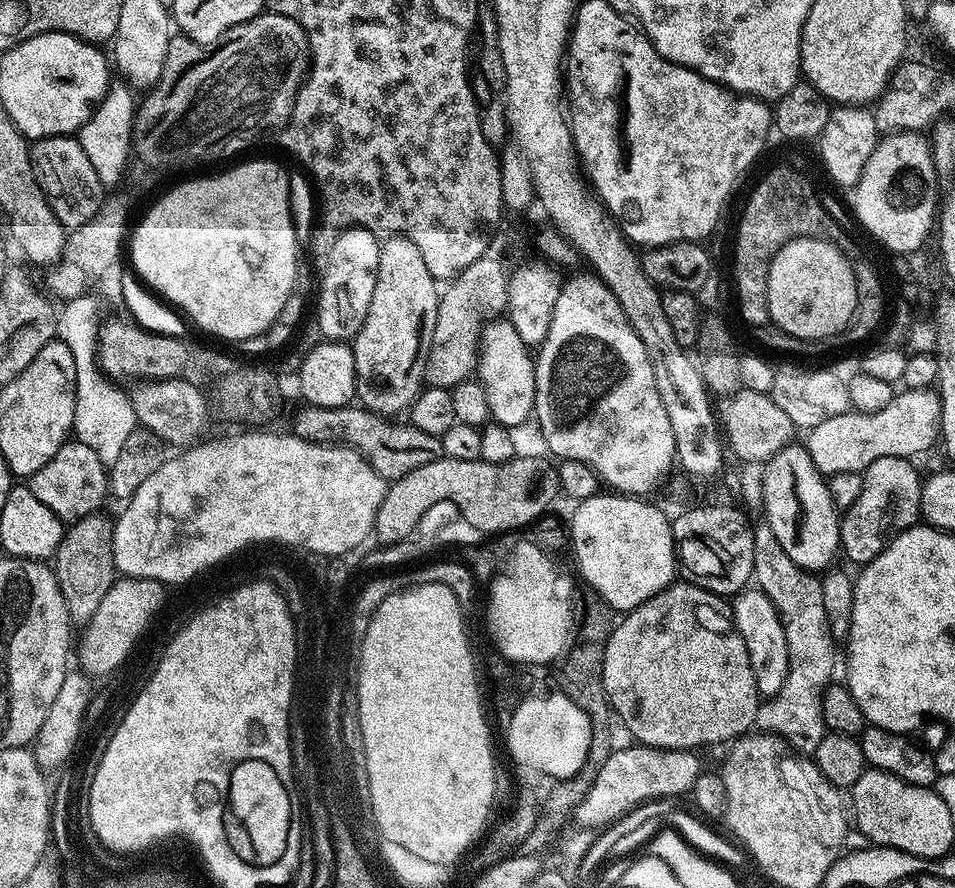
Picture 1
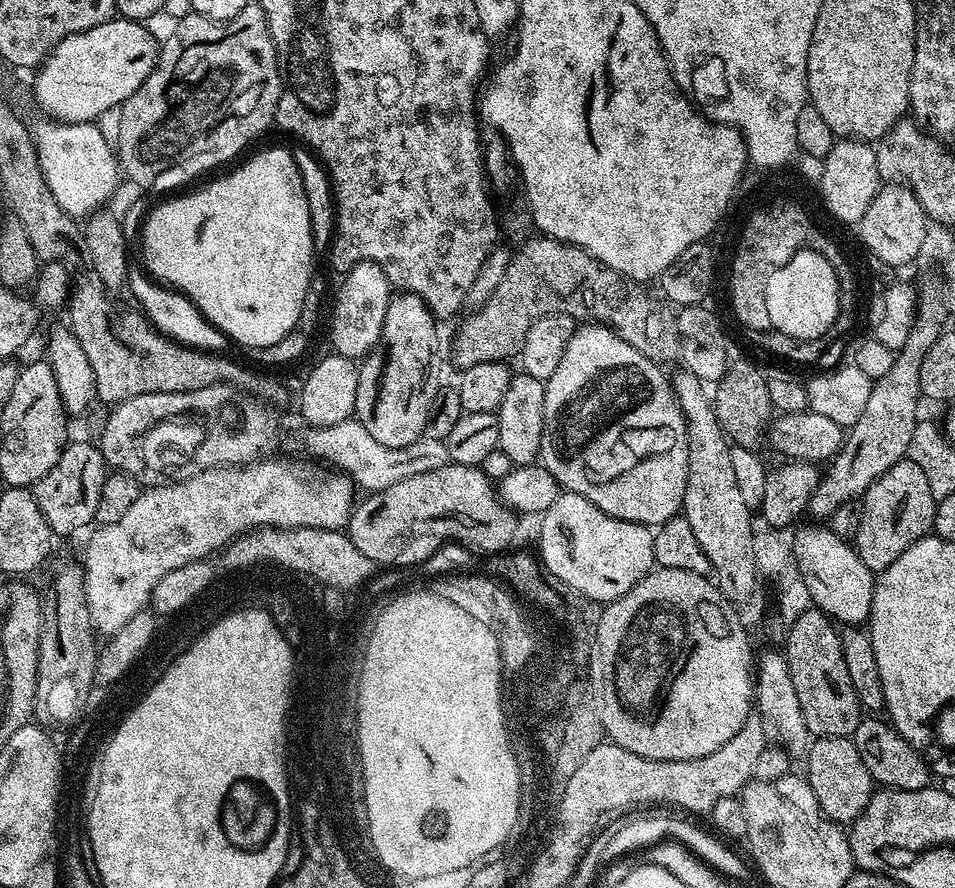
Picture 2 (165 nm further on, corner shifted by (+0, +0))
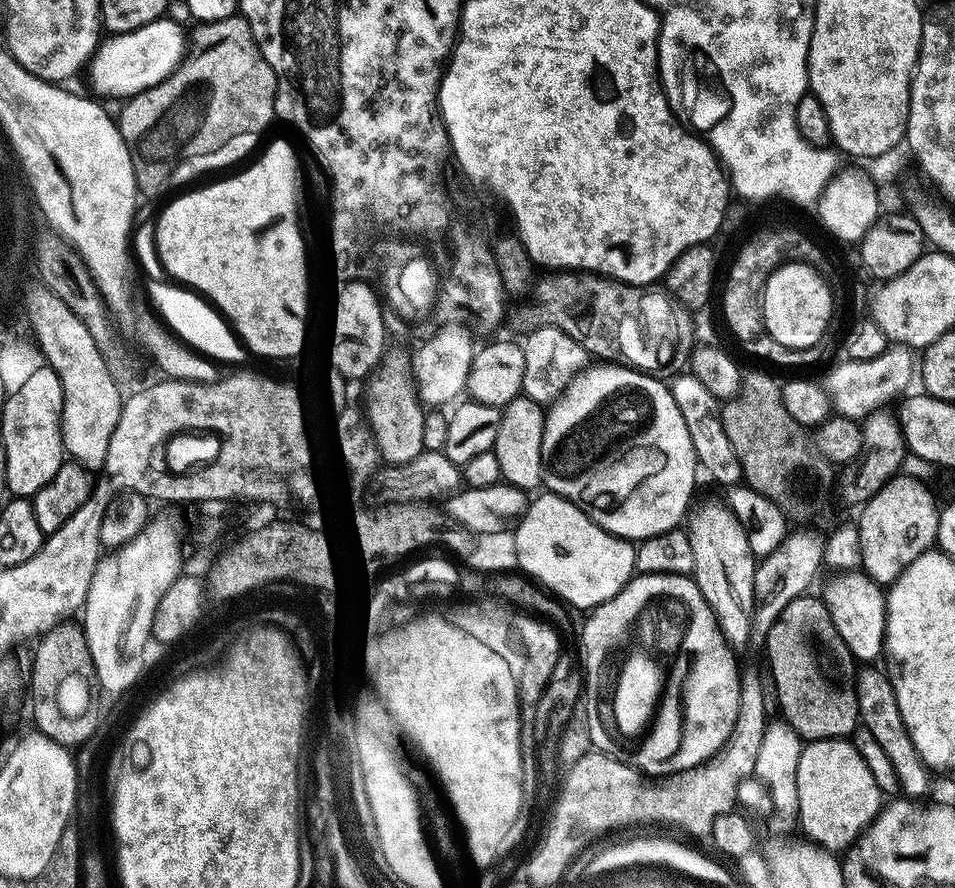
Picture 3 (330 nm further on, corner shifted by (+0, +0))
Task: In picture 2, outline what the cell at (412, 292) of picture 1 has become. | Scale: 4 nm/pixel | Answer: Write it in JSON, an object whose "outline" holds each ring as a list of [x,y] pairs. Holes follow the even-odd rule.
{"outline":[[[397,291],[388,301],[386,322],[382,322],[378,352],[384,357],[379,360],[376,354],[372,354],[364,362],[368,364],[359,365],[358,397],[375,398],[376,376],[380,376],[380,393],[376,396],[376,405],[369,412],[364,402],[357,403],[355,415],[362,418],[366,430],[370,430],[370,434],[374,434],[374,438],[384,446],[410,445],[424,435],[434,394],[442,386],[440,368],[436,365],[436,351],[440,348],[436,327],[438,321],[422,298]]]}

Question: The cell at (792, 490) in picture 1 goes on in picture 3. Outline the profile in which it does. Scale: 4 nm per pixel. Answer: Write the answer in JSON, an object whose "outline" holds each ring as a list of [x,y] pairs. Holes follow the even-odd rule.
{"outline":[[[860,570],[836,574],[831,578],[833,580],[825,586],[822,595],[822,604],[829,619],[857,661],[876,662],[880,652],[882,656],[886,648],[888,605],[885,589]]]}

